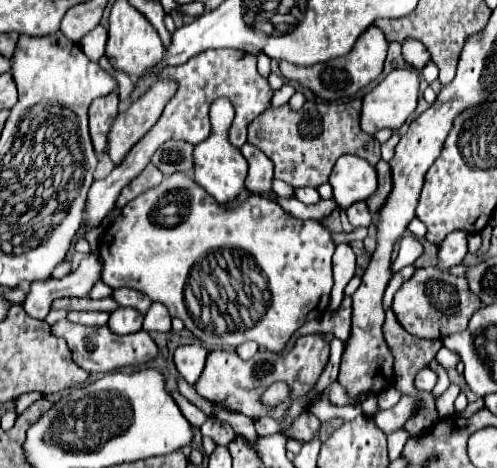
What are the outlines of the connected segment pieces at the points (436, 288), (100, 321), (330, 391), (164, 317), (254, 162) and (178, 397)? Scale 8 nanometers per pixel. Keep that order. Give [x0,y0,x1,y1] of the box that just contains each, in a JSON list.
[[393,267,481,339],[67,311,109,327],[325,381,357,405],[143,303,171,333],[241,143,273,193],[171,391,207,427]]

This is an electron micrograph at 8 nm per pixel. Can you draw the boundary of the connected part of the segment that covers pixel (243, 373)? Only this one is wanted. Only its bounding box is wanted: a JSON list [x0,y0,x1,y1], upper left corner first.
[195,335,333,419]

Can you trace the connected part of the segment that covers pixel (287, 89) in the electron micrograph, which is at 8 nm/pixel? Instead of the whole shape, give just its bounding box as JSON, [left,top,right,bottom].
[271,83,295,107]

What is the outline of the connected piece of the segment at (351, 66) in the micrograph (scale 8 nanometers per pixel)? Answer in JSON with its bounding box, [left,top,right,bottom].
[279,25,387,101]

